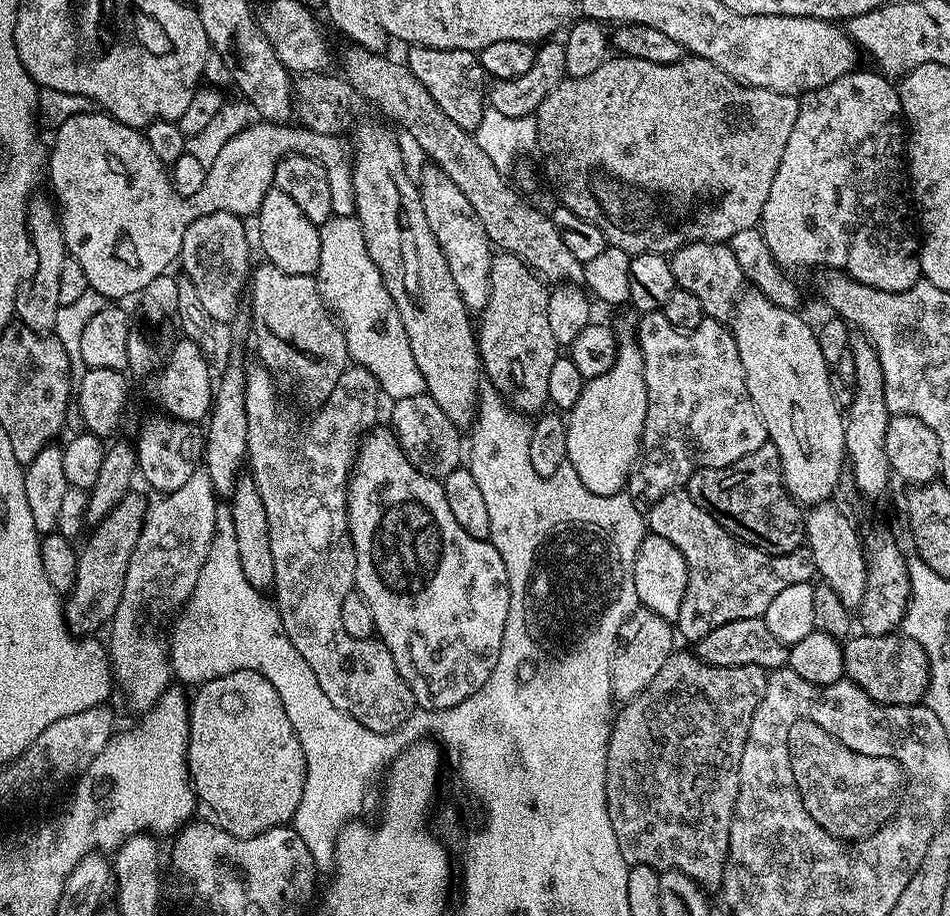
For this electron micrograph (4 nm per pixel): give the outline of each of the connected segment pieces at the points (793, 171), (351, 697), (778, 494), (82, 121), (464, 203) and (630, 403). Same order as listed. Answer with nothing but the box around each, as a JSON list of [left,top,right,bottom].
[[758,70,921,292],[245,364,416,733],[686,442,805,556],[46,110,356,302],[418,166,494,313],[567,319,646,496]]

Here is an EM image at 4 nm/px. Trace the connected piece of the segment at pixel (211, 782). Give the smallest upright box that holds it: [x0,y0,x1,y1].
[188,670,306,836]

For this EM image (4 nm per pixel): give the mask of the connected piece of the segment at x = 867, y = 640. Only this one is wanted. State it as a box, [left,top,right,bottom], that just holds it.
[843,634,928,704]

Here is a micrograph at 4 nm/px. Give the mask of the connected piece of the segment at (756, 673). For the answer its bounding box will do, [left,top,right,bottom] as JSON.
[606,650,767,890]

